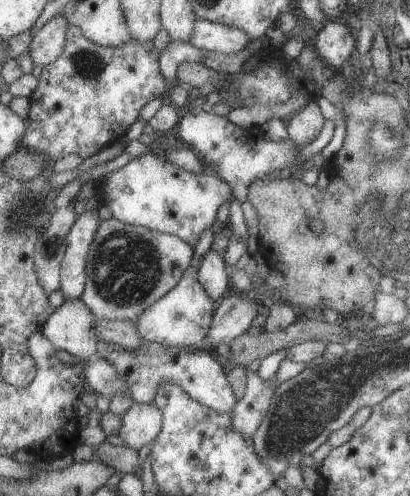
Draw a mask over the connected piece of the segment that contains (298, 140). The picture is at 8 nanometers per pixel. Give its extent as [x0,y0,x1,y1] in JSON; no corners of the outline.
[287,100,326,146]

